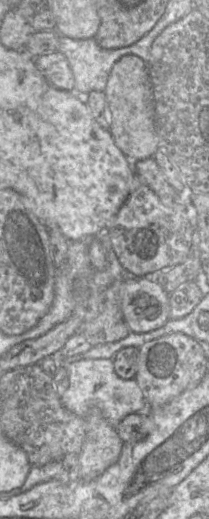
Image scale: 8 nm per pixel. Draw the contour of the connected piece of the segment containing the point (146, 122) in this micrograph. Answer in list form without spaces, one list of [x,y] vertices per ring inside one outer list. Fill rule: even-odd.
[[[127,54],[116,61],[105,88],[110,115],[110,128],[116,146],[131,161],[153,157],[159,148],[154,123],[152,87],[145,63],[139,56]]]

